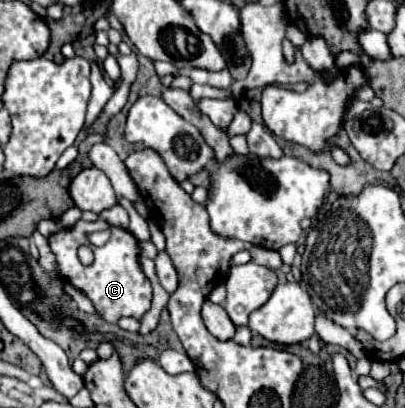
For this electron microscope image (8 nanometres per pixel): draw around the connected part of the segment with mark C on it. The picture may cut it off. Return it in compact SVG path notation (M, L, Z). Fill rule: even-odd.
M80 220L74 228L70 230L60 230L56 234L52 234L48 238L50 248L56 256L58 262L58 272L62 276L62 280L70 282L72 286L76 286L78 290L82 290L96 306L96 312L106 320L106 322L118 322L120 316L132 316L132 318L140 318L152 302L152 286L148 282L148 278L144 276L140 262L138 262L138 240L124 228L110 228L110 240L102 246L96 248L90 244L88 236L96 230L104 230L106 222L84 222ZM88 244L94 252L94 262L90 266L80 264L78 260L78 246Z

